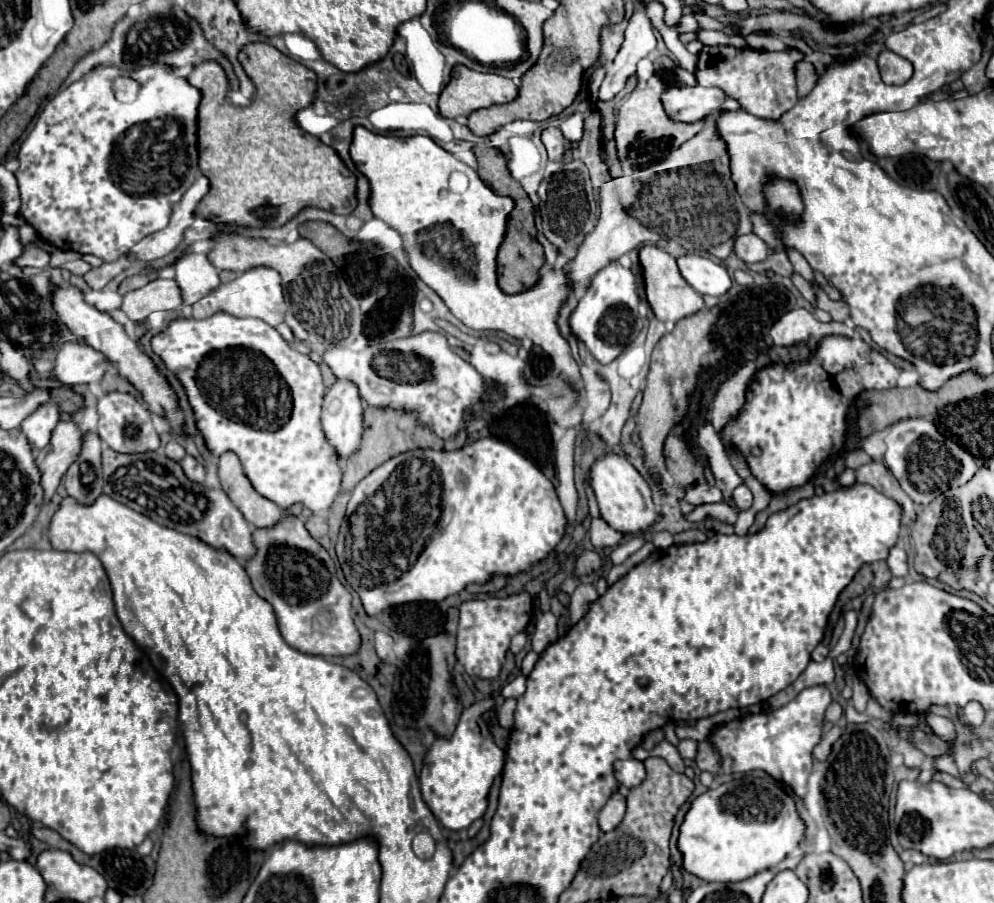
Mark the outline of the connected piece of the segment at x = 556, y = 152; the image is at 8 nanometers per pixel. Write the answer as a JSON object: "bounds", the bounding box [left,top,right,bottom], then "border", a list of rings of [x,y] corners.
{"bounds":[542,127,568,161],"border":[[[548,127],[548,129],[542,131],[542,143],[548,149],[550,161],[560,161],[562,159],[562,153],[568,147],[566,139],[560,135],[560,129],[556,129],[556,127]]]}

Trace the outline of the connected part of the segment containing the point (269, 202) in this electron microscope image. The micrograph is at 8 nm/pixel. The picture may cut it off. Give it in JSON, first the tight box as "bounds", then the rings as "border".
{"bounds":[188,43,356,227],"border":[[[250,43],[242,51],[242,65],[256,85],[256,95],[250,107],[234,107],[228,99],[228,77],[224,67],[216,61],[198,65],[188,81],[200,87],[204,99],[200,103],[200,169],[210,179],[210,193],[200,201],[196,215],[200,217],[224,217],[232,219],[232,225],[242,227],[282,227],[294,219],[306,207],[318,207],[348,215],[356,209],[356,177],[338,157],[338,153],[324,145],[318,137],[302,131],[296,123],[296,113],[314,103],[316,97],[316,73],[302,63],[286,57],[268,43]]]}

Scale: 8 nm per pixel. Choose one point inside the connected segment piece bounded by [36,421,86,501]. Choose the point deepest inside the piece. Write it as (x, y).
(64, 448)

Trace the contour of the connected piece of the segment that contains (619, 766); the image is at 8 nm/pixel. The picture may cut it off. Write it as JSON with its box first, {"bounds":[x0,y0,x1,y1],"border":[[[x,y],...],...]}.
{"bounds":[614,757,646,789],"border":[[[634,757],[616,761],[616,763],[614,763],[614,771],[616,771],[618,783],[624,785],[624,787],[628,787],[628,789],[640,785],[640,783],[644,781],[644,777],[646,777],[644,763],[640,763],[640,761],[634,759]]]}

